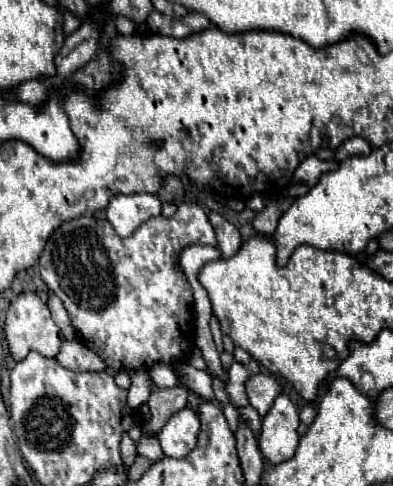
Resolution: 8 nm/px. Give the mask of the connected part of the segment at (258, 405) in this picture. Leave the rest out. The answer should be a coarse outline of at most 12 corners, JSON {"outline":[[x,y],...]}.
{"outline":[[271,375],[245,381],[249,405],[265,415],[281,387]]}

